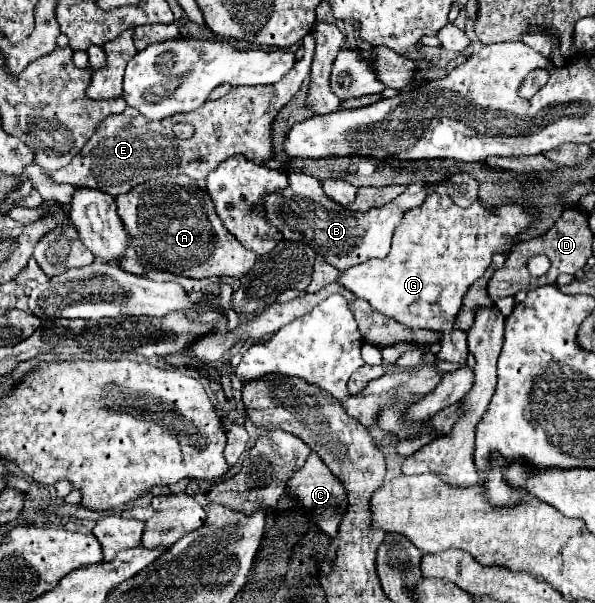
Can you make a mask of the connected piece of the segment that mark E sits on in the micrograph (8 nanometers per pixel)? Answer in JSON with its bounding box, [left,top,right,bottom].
[46,37,314,197]

